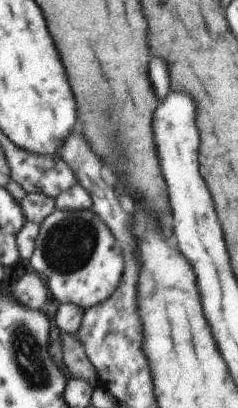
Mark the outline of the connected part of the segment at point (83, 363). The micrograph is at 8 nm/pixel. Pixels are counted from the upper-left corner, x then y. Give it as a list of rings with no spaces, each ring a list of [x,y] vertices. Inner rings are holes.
[[[65,332],[61,335],[61,341],[63,361],[67,365],[67,369],[71,371],[73,378],[85,379],[85,381],[94,384],[97,381],[97,371],[95,371],[93,363],[89,361],[83,343],[74,335]]]

